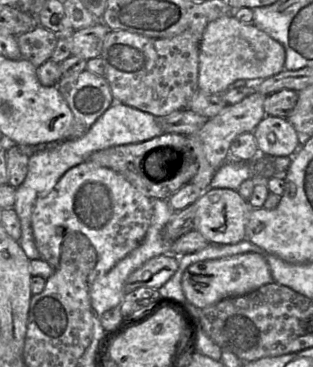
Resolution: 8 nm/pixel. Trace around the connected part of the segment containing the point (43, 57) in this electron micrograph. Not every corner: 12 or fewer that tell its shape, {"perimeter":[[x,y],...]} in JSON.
{"perimeter":[[37,25],[17,36],[23,59],[50,59],[58,34]]}

